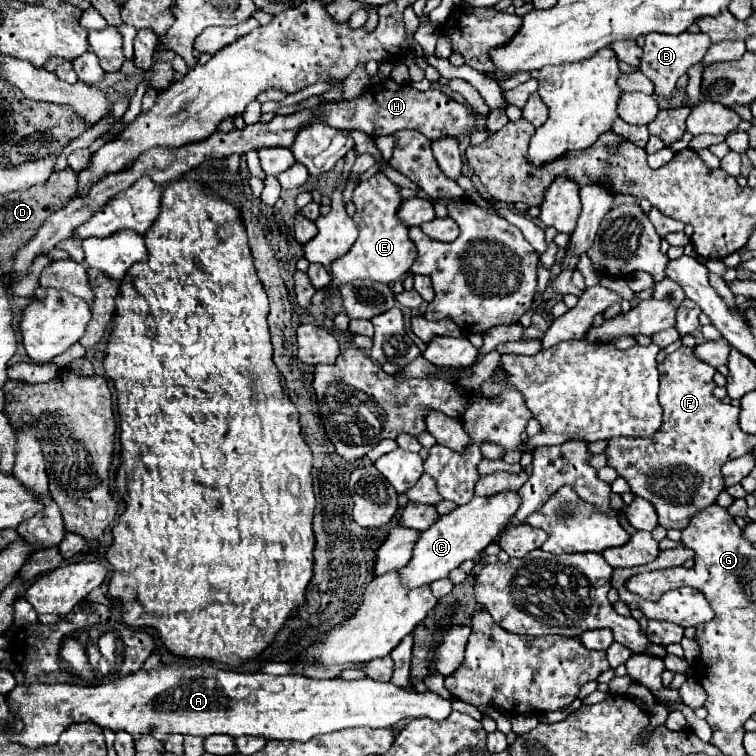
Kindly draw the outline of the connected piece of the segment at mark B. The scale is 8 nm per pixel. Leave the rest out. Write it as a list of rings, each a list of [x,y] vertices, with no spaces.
[[[683,32],[679,36],[667,36],[667,34],[647,34],[645,46],[643,46],[643,58],[639,70],[655,84],[655,94],[663,94],[663,98],[671,98],[675,92],[675,82],[681,74],[685,74],[691,66],[699,64],[703,56],[707,54],[707,48],[711,46],[711,38],[707,34],[691,34]]]

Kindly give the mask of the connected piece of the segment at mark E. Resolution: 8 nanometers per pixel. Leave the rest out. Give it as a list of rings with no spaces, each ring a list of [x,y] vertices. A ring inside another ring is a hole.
[[[377,172],[373,178],[361,182],[353,192],[353,202],[357,208],[353,220],[359,228],[359,236],[347,254],[343,254],[341,258],[331,262],[331,266],[329,266],[331,284],[327,286],[327,290],[319,290],[313,296],[315,306],[323,304],[329,296],[333,296],[333,292],[339,290],[341,284],[347,284],[353,280],[371,278],[373,282],[389,282],[391,284],[411,270],[411,264],[417,256],[417,248],[407,236],[409,228],[403,226],[403,222],[399,222],[395,218],[395,212],[401,204],[399,186],[395,186],[383,172]]]

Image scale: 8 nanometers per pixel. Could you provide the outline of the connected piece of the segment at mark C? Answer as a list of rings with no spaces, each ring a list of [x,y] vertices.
[[[503,492],[493,498],[479,498],[475,496],[469,504],[457,506],[453,512],[439,516],[427,530],[419,534],[419,540],[413,546],[413,558],[407,566],[399,570],[399,578],[405,588],[421,588],[429,586],[435,580],[447,578],[447,574],[455,568],[459,568],[465,560],[475,560],[477,554],[489,546],[501,532],[503,524],[509,522],[509,518],[519,508],[519,498],[515,492]]]

